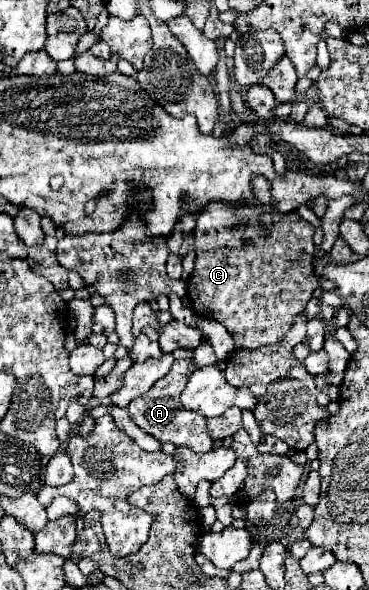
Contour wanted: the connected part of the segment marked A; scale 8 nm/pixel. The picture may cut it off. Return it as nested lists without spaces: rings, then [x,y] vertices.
[[[188,359],[174,361],[170,373],[164,379],[156,381],[154,387],[148,391],[148,395],[142,395],[140,399],[134,399],[128,405],[128,413],[140,429],[144,429],[148,435],[156,437],[158,441],[170,441],[174,445],[190,447],[196,453],[206,453],[206,451],[212,451],[212,447],[214,447],[214,439],[208,435],[206,417],[196,411],[184,409],[180,403],[180,393],[184,391],[186,383],[188,383],[190,367],[192,367],[192,361],[188,361]]]

